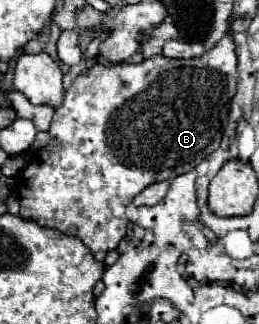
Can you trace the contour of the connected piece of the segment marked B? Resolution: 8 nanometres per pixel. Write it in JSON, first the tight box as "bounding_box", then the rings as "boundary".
{"bounding_box":[20,34,238,262],"boundary":[[[226,34],[212,50],[190,60],[158,54],[138,64],[96,62],[66,90],[62,106],[54,112],[50,144],[20,174],[20,216],[80,238],[92,256],[102,262],[108,250],[118,248],[128,228],[128,218],[118,216],[118,202],[128,206],[148,184],[186,174],[218,150],[224,132],[222,112],[226,112],[228,122],[236,88],[238,58],[232,34]]]}

